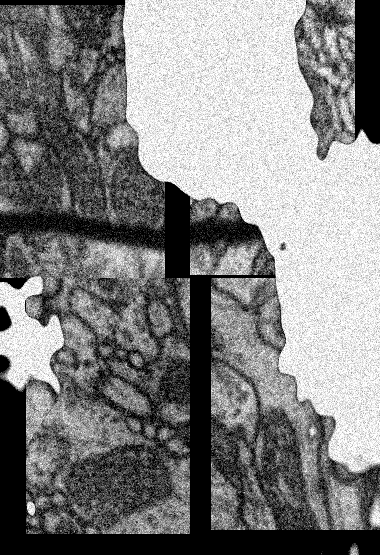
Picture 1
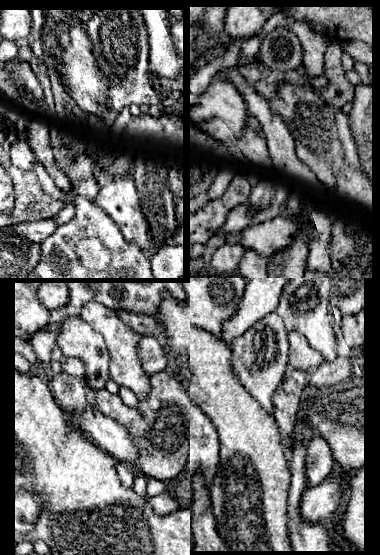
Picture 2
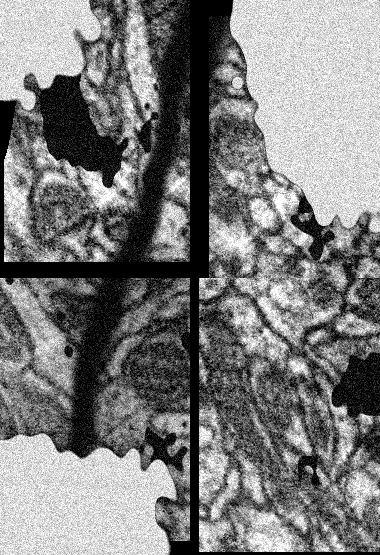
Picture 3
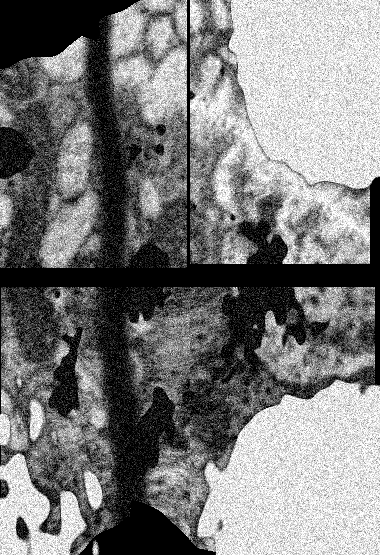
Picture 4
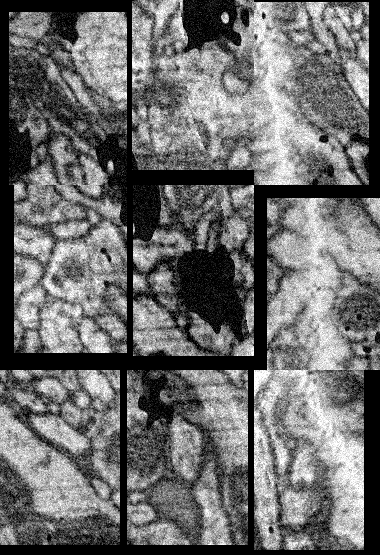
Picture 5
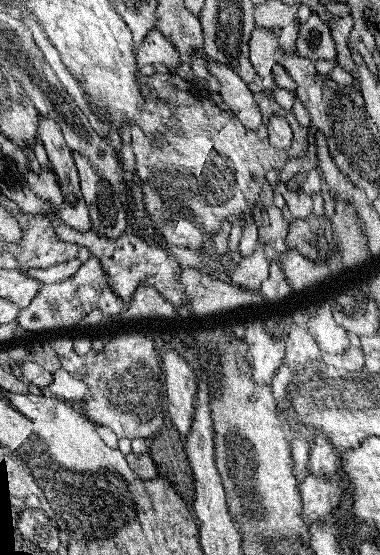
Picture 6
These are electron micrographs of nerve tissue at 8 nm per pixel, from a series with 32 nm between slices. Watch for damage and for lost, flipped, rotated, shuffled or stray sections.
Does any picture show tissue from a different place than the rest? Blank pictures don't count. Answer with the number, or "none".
4

